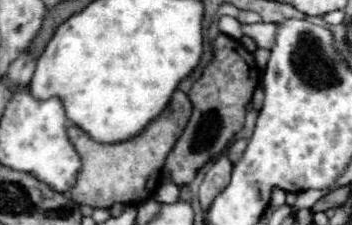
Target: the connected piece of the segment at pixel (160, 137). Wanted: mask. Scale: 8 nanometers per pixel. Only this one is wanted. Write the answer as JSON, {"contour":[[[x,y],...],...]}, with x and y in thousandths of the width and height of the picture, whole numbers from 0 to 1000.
{"contour":[[[500,404],[472,493],[449,529],[438,529],[409,591],[352,636],[318,636],[318,644],[278,636],[227,564],[199,556],[193,609],[233,698],[233,751],[193,876],[205,876],[205,893],[216,902],[239,902],[256,920],[301,920],[301,929],[313,929],[324,902],[398,911],[403,893],[432,876],[455,822],[455,760],[472,724],[477,671],[489,671],[489,653],[500,644],[500,618],[517,600],[540,511],[545,511],[545,458],[534,422]]]}

